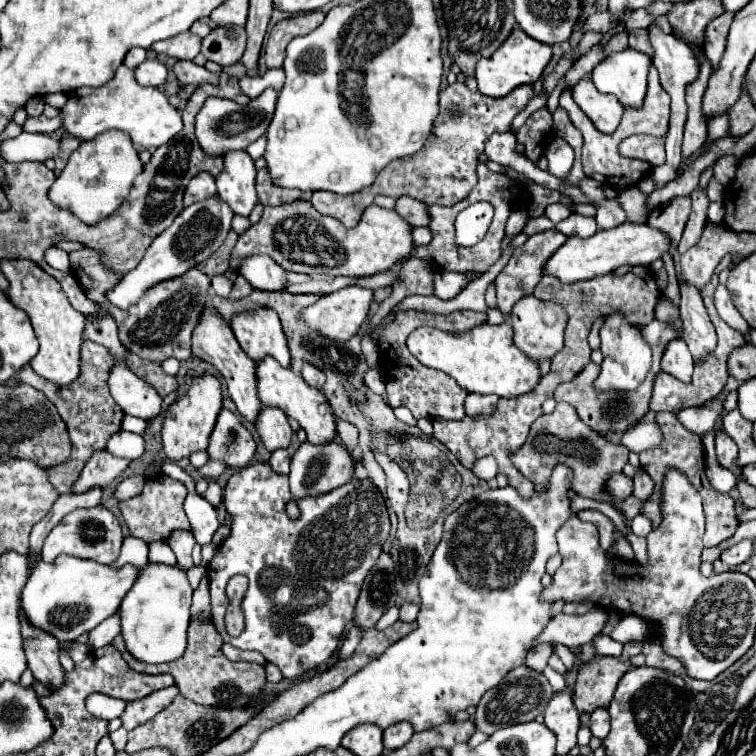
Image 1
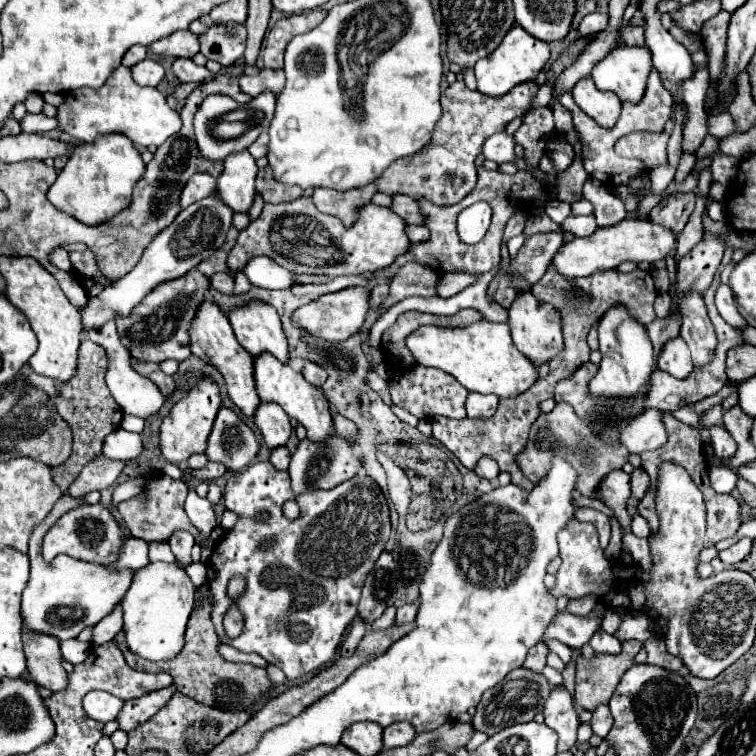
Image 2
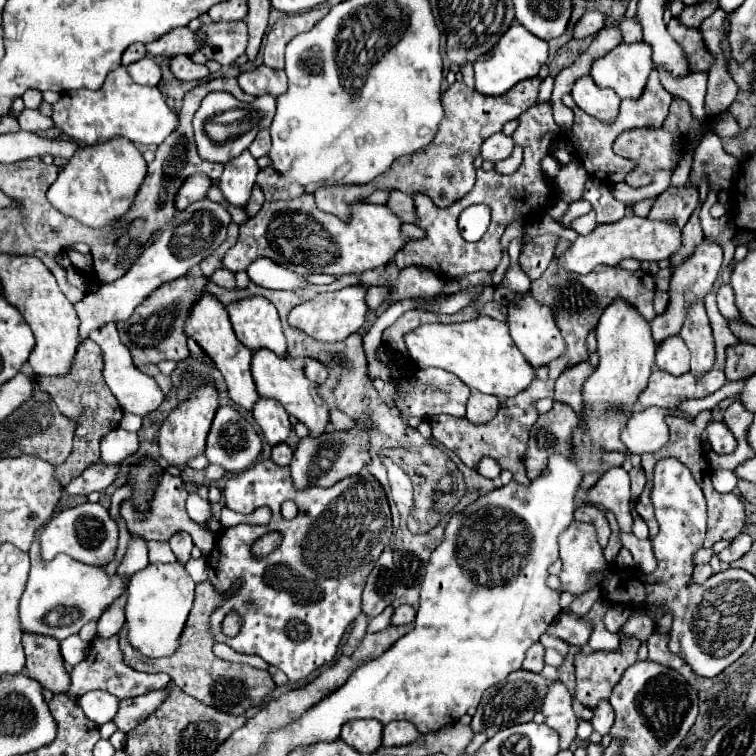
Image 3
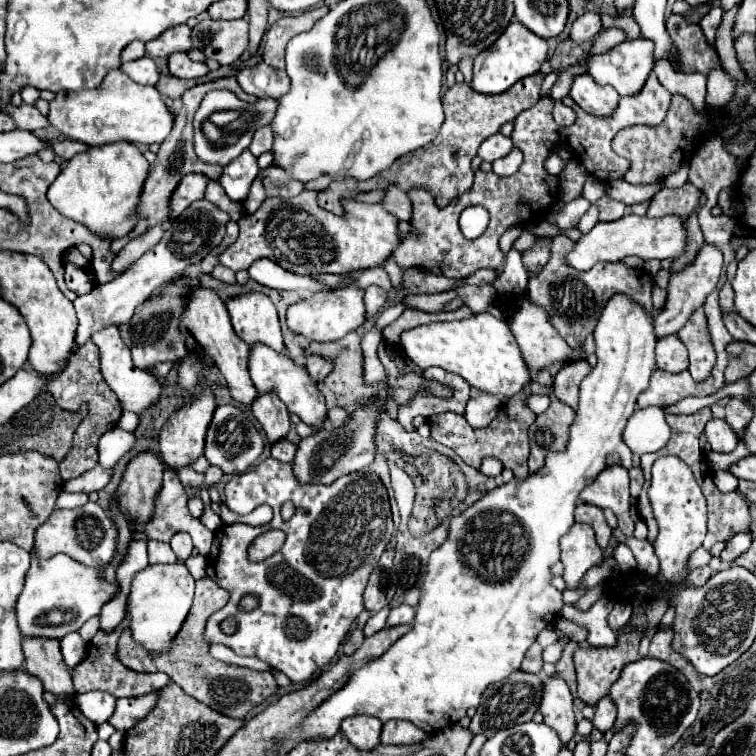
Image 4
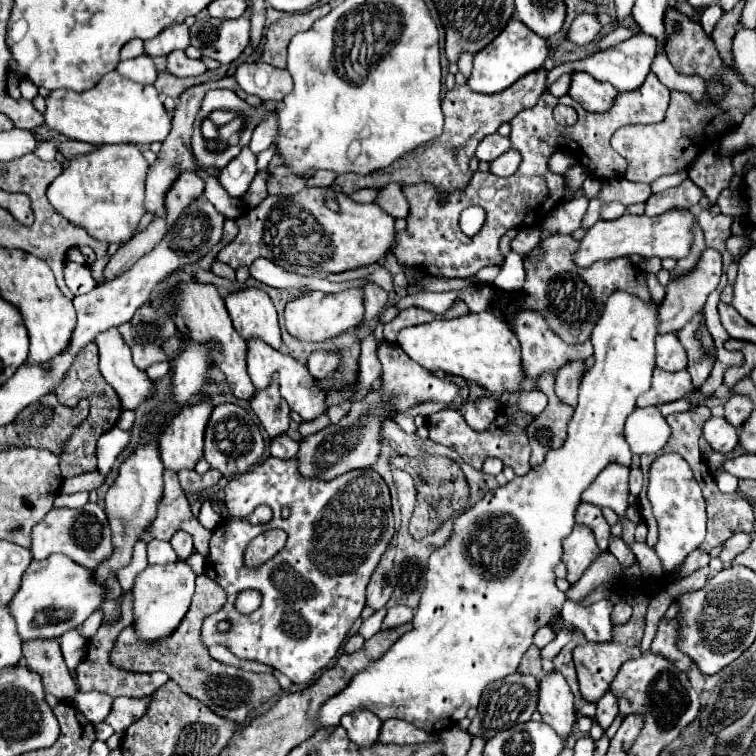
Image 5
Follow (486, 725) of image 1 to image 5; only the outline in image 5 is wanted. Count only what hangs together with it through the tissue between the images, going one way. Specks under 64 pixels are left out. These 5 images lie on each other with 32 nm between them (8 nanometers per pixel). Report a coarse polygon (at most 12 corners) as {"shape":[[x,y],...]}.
{"shape":[[500,678],[484,690],[468,732],[492,738],[528,722],[538,678]]}

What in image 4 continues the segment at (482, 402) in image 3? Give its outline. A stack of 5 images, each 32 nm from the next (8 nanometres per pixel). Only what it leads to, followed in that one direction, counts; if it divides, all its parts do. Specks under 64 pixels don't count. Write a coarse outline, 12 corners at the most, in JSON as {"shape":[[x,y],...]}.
{"shape":[[478,392],[468,400],[464,418],[486,428],[500,410],[496,396]]}

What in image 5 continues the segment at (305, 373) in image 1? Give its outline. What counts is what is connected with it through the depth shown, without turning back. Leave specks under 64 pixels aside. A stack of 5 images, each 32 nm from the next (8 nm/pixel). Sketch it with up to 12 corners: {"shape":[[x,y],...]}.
{"shape":[[314,350],[308,370],[326,378],[338,370],[340,350]]}

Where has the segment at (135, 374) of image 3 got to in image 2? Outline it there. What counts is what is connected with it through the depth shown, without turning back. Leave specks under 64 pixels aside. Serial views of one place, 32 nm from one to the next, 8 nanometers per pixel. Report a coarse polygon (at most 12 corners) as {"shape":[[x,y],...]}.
{"shape":[[114,322],[86,334],[106,350],[106,384],[124,414],[148,418],[164,404],[132,368]]}

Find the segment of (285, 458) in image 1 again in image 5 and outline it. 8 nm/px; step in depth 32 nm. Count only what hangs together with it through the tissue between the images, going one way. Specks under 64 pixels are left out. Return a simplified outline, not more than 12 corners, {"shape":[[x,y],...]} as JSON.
{"shape":[[288,434],[270,442],[270,452],[276,458],[292,458],[298,454],[298,442]]}

